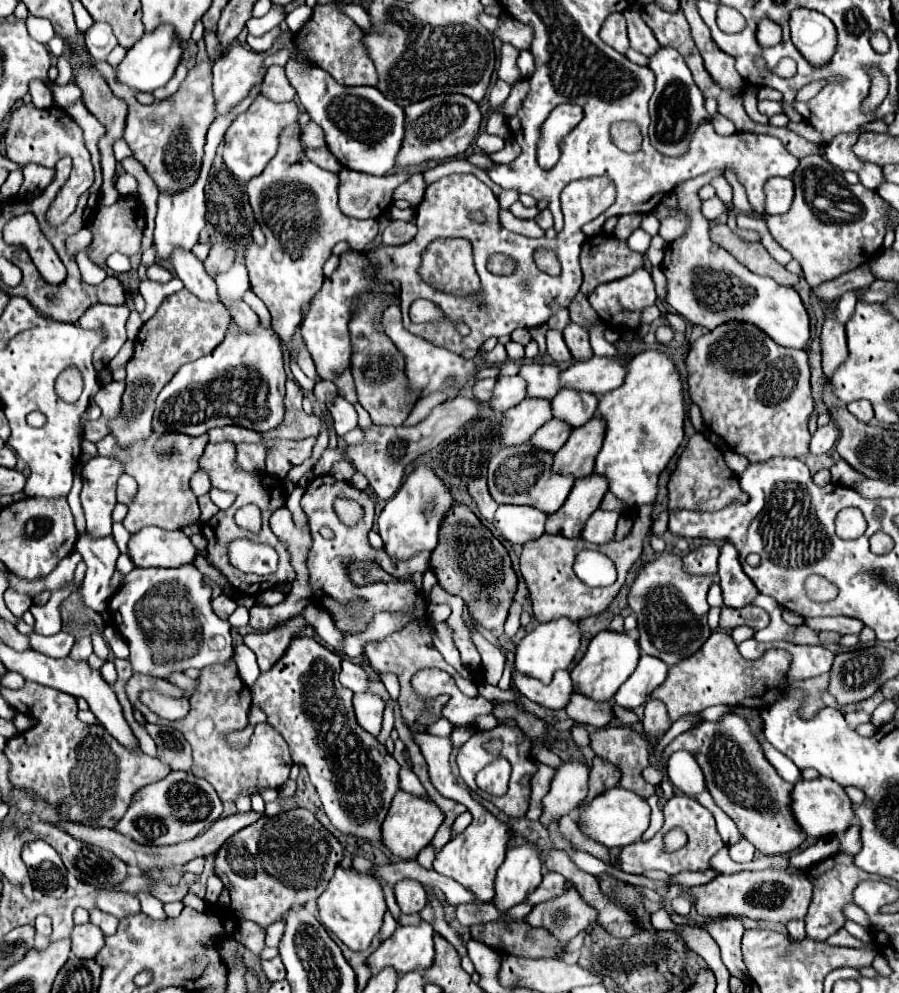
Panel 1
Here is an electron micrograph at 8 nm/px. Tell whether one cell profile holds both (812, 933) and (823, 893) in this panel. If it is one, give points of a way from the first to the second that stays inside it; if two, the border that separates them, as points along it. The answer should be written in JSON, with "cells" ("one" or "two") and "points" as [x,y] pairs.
{"cells":"one","points":[[811,930],[821,909]]}

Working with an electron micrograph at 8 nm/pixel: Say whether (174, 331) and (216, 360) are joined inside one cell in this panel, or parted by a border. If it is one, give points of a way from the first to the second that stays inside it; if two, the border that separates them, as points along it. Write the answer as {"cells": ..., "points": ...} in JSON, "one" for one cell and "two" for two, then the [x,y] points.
{"cells":"two","points":[[163,390],[183,365],[195,362],[197,359],[214,351],[215,347],[218,347],[223,342],[226,334],[229,333]]}

